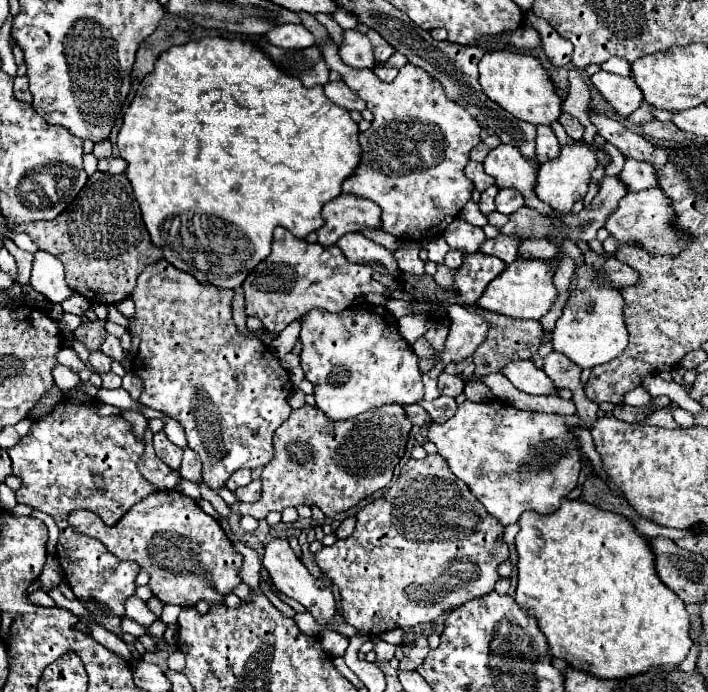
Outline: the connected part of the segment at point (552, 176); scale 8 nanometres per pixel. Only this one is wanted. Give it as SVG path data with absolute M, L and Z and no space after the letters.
M572 142L572 144L564 144L560 146L560 154L558 158L554 158L552 162L544 162L538 168L538 180L536 180L536 196L550 204L554 210L568 214L572 212L574 202L582 200L590 188L590 180L592 180L592 172L598 166L598 156L584 144L584 142Z

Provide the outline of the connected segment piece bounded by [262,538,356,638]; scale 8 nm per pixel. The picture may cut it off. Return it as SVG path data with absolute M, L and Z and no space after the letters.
M282 538L270 540L270 542L266 544L266 548L264 548L264 562L262 562L262 564L264 564L264 568L268 570L268 574L270 574L272 582L274 582L274 586L278 586L278 590L280 590L284 596L288 596L288 598L292 598L292 600L296 600L296 602L300 602L300 604L306 608L306 612L310 612L310 614L314 616L314 620L316 620L316 624L320 626L322 632L324 632L324 630L334 630L334 632L340 632L340 634L346 636L346 638L350 638L350 636L356 634L356 630L352 630L352 626L340 626L340 624L334 620L336 600L334 600L332 590L330 590L328 586L324 586L318 578L314 578L314 576L308 572L308 568L306 568L306 566L296 558L296 554L292 552L288 540L282 540Z

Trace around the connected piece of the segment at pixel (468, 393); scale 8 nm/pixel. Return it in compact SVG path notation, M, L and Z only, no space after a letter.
M466 382L466 388L464 388L464 396L470 400L470 402L486 402L486 400L494 400L492 392L482 384L482 382Z

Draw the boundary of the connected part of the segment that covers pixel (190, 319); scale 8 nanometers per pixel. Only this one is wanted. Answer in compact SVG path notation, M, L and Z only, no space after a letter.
M160 260L146 266L138 276L132 292L136 320L130 320L128 328L130 336L140 338L140 350L132 362L134 374L144 382L140 404L180 422L188 448L192 448L202 462L202 480L214 492L226 484L232 472L268 464L268 458L272 458L274 430L288 420L292 412L286 400L292 392L288 370L282 368L282 362L258 338L248 338L238 332L230 310L232 296L232 290L200 284L188 272L180 272L170 262Z

